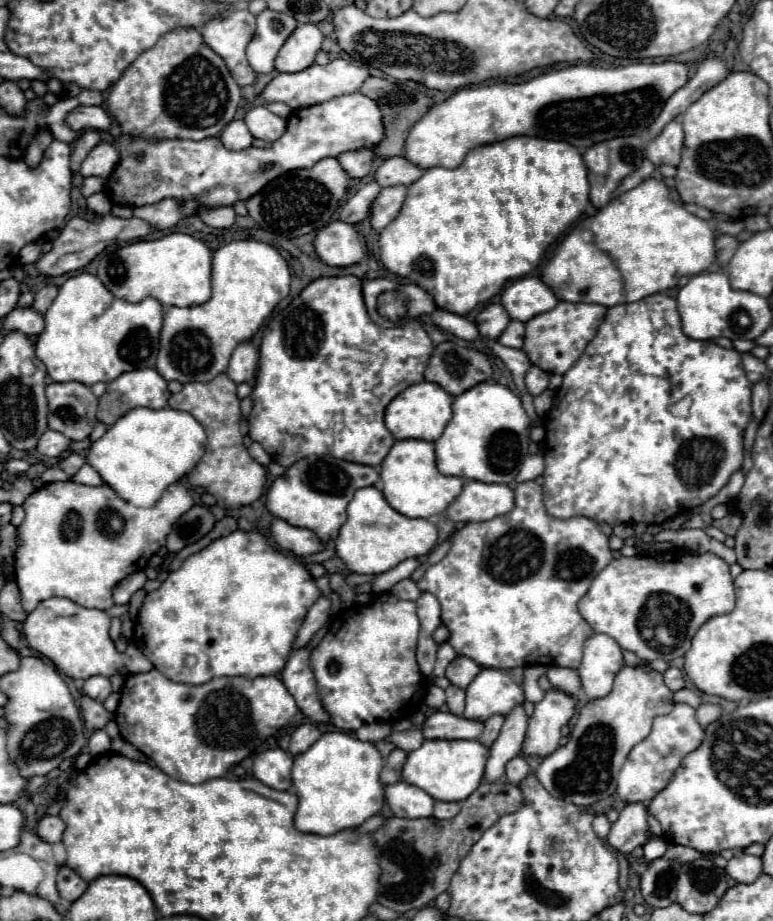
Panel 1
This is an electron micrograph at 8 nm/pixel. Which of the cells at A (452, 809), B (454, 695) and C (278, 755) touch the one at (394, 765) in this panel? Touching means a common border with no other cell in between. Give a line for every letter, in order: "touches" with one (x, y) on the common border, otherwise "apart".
A: apart
B: apart
C: apart

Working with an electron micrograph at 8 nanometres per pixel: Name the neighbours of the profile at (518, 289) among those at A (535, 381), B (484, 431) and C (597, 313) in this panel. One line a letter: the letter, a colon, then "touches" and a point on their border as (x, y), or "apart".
A: apart
B: apart
C: touches (543, 312)

